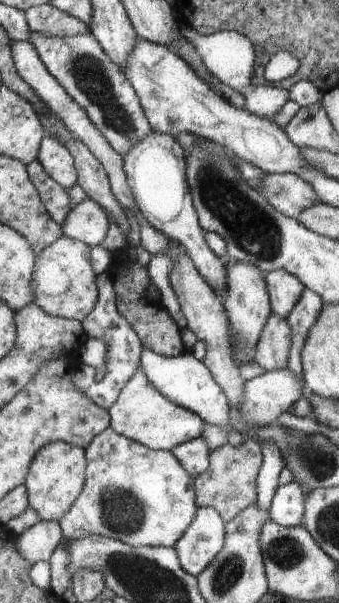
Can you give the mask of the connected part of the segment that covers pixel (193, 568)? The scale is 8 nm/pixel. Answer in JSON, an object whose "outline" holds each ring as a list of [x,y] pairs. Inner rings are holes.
{"outline":[[[200,507],[192,525],[175,547],[185,571],[198,576],[207,570],[224,549],[226,539],[227,522],[221,514],[214,507]]]}

